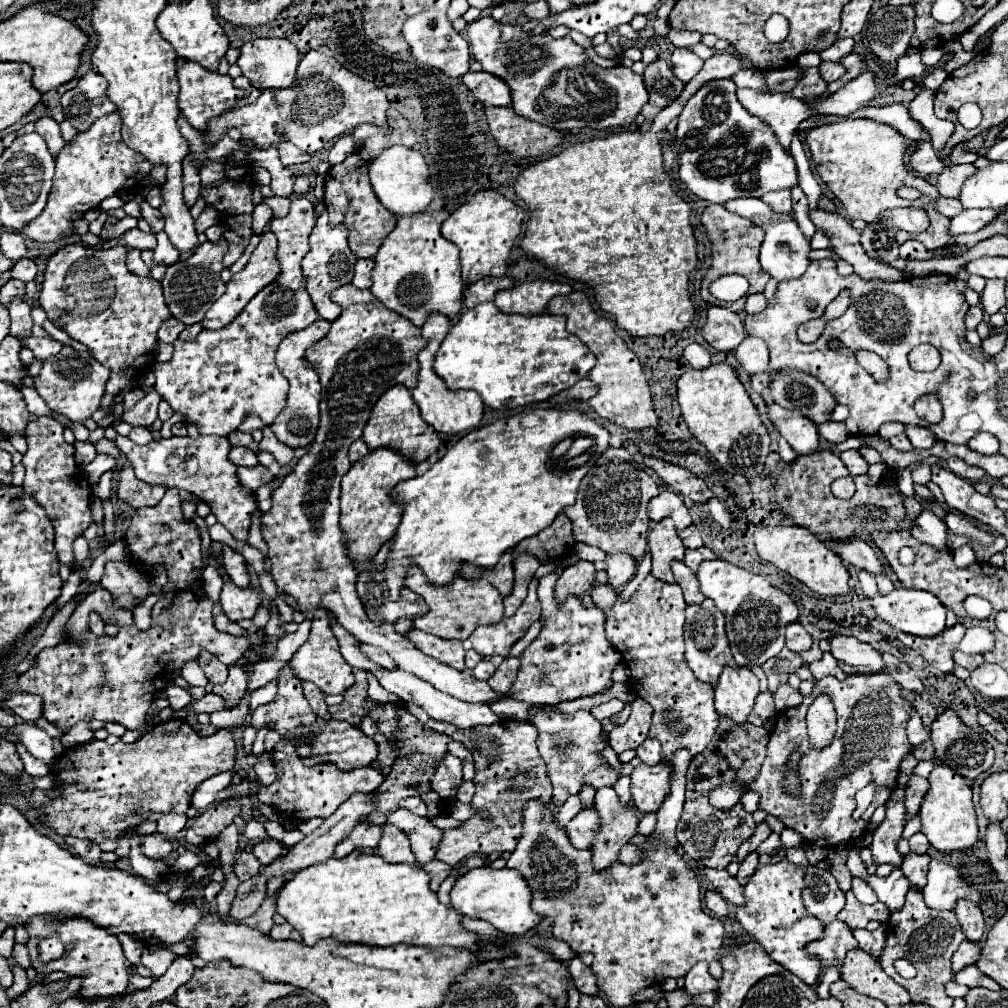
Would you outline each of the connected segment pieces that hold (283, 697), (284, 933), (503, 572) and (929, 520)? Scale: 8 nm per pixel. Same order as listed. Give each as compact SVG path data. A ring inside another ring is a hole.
M286 665L286 667L280 671L280 675L278 675L278 695L276 695L270 703L260 705L260 707L254 711L254 715L252 715L252 727L254 727L254 729L270 727L270 729L278 731L278 733L282 735L282 739L292 739L292 741L296 741L296 739L300 739L300 735L302 735L302 733L298 733L296 729L298 729L298 727L310 727L314 721L316 721L316 715L312 713L308 701L306 701L304 695L302 695L302 681L300 681L298 677L294 677L290 665Z
M284 923L284 925L274 925L274 927L270 929L270 937L272 937L272 939L296 939L296 941L302 941L300 933L298 933L296 929L292 929L288 923Z
M504 553L504 557L500 557L500 569L474 569L472 565L462 565L460 569L462 577L476 581L476 579L488 579L504 597L508 597L512 593L512 585L514 585L514 561L512 561L512 553Z
M924 509L924 511L916 517L910 533L912 533L912 537L918 539L920 543L928 543L928 545L932 545L932 547L936 547L936 549L946 547L948 527L946 527L944 521L938 519L930 509Z

